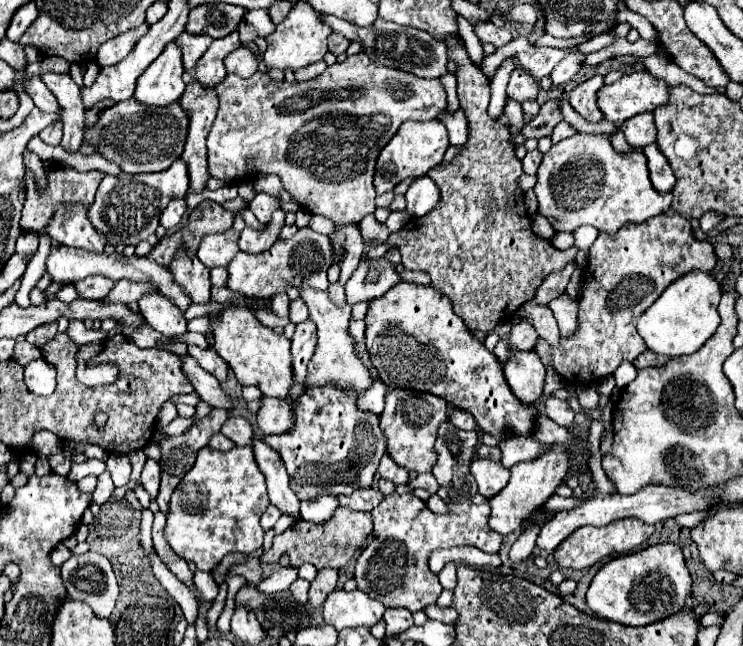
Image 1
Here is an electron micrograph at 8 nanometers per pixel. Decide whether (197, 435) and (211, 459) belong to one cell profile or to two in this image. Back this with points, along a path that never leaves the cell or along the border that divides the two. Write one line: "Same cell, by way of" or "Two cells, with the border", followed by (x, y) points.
Two cells, with the border (166, 514), (169, 510), (172, 492), (175, 492), (180, 480), (194, 466), (198, 450), (209, 445)

